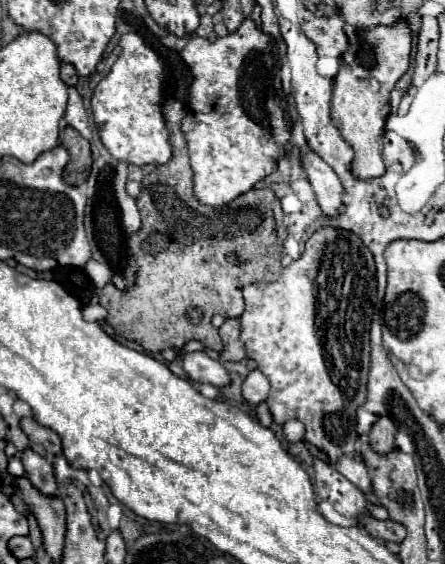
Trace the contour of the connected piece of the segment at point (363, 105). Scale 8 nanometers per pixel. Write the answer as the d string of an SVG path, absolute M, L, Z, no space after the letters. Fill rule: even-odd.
M398 22L392 28L376 26L368 32L360 32L356 44L352 44L340 60L340 70L334 78L330 118L332 118L332 124L338 128L340 136L354 150L350 170L352 170L352 176L358 180L370 180L384 174L382 106L388 104L394 84L408 70L410 48L412 48L412 38L408 34L408 26L404 26L404 22Z

